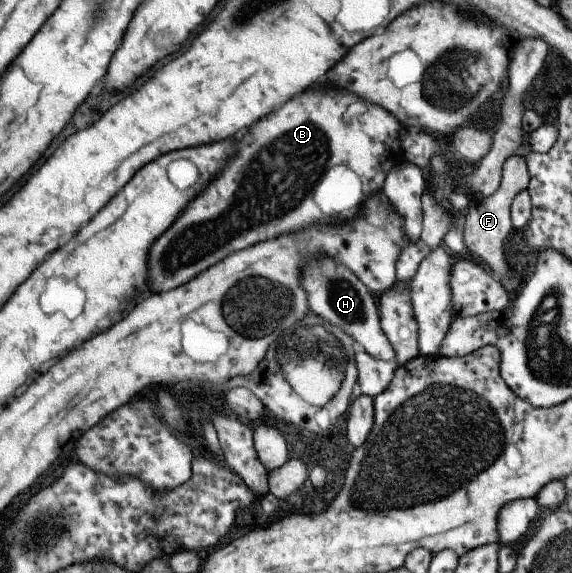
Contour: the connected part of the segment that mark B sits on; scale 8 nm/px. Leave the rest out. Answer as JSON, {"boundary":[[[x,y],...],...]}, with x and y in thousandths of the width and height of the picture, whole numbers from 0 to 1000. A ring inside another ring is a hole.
{"boundary":[[[533,159],[516,166],[505,180],[474,194],[470,204],[453,208],[435,222],[418,243],[411,260],[414,271],[400,277],[383,309],[376,309],[323,361],[288,410],[274,414],[274,424],[267,424],[267,435],[260,438],[264,501],[274,508],[313,501],[400,442],[495,407],[512,407],[558,389],[593,393],[617,386],[626,366],[640,366],[654,353],[677,300],[692,295],[705,277],[694,267],[699,264],[696,229],[701,223],[701,215],[680,194],[600,159]],[[575,284],[610,291],[628,309],[633,332],[631,354],[586,379],[561,375],[540,344],[544,326],[554,321],[558,305],[575,293]]]}

